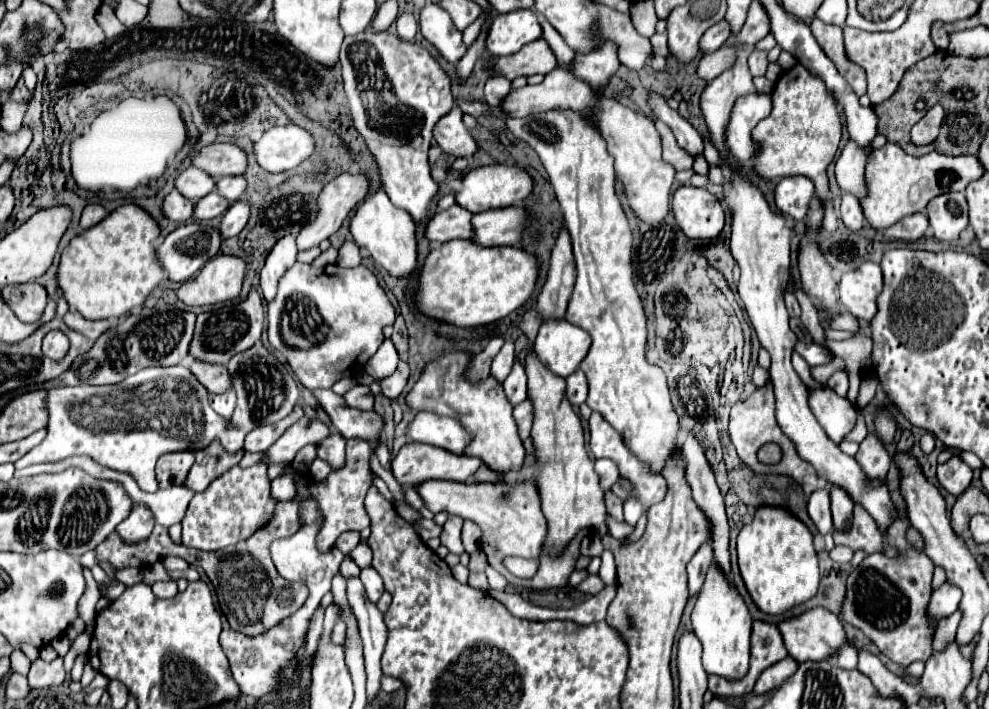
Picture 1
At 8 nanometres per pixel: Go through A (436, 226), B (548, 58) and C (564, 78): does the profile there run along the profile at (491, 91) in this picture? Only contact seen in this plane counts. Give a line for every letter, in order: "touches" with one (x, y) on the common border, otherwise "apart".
A: apart
B: touches (502, 76)
C: touches (504, 96)

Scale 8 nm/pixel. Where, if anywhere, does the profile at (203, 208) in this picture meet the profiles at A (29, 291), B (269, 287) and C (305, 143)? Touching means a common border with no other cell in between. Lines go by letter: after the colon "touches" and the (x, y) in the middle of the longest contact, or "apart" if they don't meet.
A: apart
B: apart
C: apart

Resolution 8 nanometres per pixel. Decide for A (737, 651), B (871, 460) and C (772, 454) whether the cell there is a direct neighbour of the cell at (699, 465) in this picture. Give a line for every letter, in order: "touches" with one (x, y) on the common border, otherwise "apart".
A: touches (720, 568)
B: apart
C: apart

